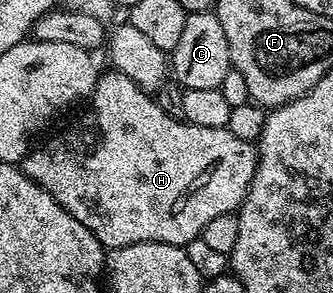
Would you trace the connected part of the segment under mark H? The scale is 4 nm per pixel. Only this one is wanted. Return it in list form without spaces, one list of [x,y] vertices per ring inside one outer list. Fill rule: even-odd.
[[[116,71],[108,72],[102,72],[97,78],[97,86],[93,88],[91,94],[93,106],[86,111],[85,118],[78,125],[63,130],[58,137],[51,138],[46,145],[41,145],[38,149],[37,146],[30,148],[29,154],[26,155],[24,161],[20,162],[19,168],[32,181],[39,183],[39,187],[43,187],[50,193],[66,211],[75,215],[75,219],[79,219],[79,223],[83,223],[83,227],[87,227],[87,231],[91,231],[91,235],[95,235],[95,239],[99,239],[99,243],[106,250],[122,249],[139,243],[163,243],[178,247],[190,245],[192,241],[200,238],[203,227],[207,227],[207,223],[211,223],[211,219],[216,219],[218,215],[236,213],[241,208],[243,199],[251,187],[251,179],[255,175],[257,146],[247,139],[239,139],[235,135],[231,135],[231,131],[227,127],[224,129],[195,127],[186,120],[172,118],[171,115],[167,115],[163,111],[163,108],[148,92],[137,86],[127,75]]]

